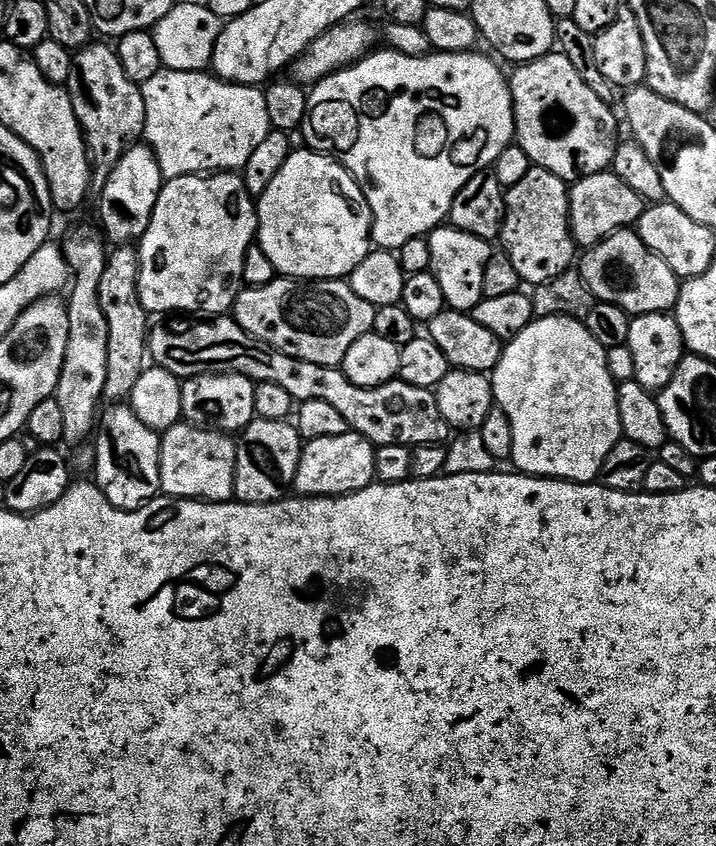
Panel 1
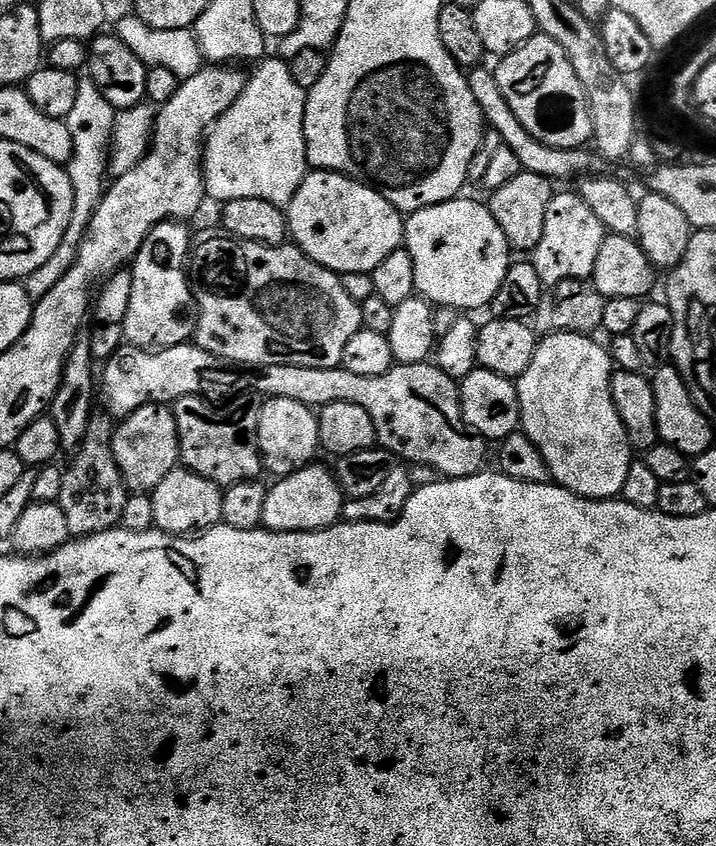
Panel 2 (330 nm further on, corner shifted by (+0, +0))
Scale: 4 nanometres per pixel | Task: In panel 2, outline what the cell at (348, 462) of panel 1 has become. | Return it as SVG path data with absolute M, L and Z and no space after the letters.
M309 466L299 468L297 472L292 472L288 476L277 479L276 485L268 488L268 497L264 507L263 527L269 532L320 532L324 528L330 528L337 523L344 515L346 497L340 483L336 481L335 475L324 468Z

